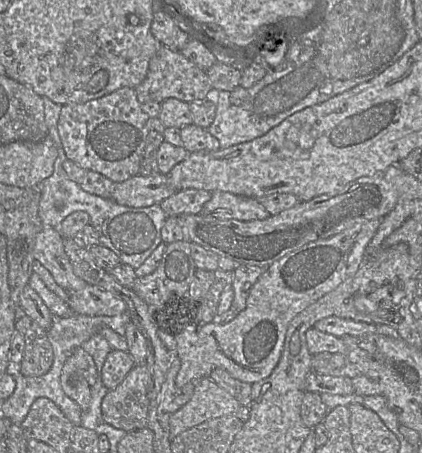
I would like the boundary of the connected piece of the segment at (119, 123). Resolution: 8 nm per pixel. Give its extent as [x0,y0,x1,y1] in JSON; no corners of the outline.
[58,87,149,183]

